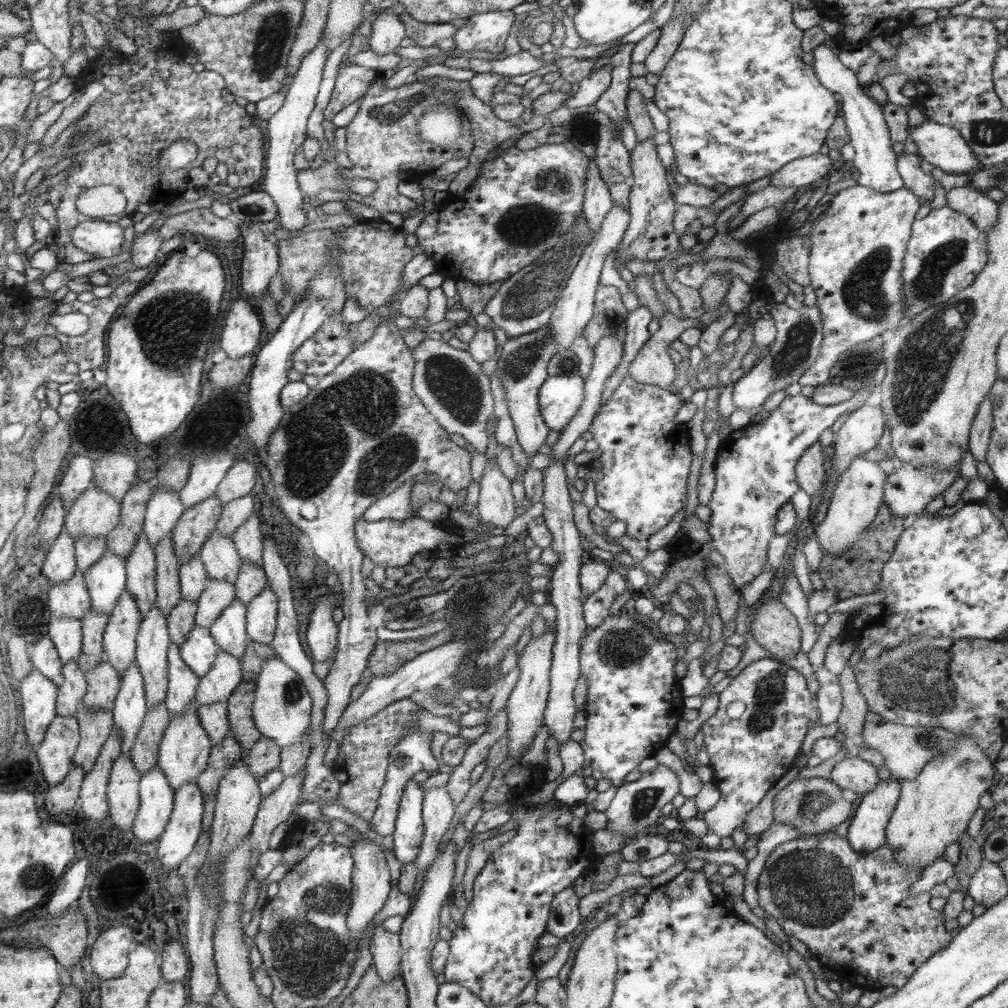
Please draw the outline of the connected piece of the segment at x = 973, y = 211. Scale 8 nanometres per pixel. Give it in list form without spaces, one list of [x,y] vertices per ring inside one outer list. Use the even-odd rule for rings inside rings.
[[[954,187],[946,191],[946,207],[968,215],[980,232],[988,234],[996,223],[997,203],[972,187]]]

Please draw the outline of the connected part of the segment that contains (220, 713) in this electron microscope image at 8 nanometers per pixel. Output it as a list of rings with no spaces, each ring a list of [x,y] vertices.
[[[227,702],[205,704],[197,706],[197,715],[200,726],[206,731],[212,745],[222,742],[229,734],[229,720],[227,717]]]

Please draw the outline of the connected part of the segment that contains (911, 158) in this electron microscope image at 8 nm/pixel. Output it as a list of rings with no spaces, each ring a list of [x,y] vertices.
[[[897,147],[895,153],[897,170],[905,183],[904,190],[914,192],[918,199],[922,199],[922,205],[931,203],[934,199],[934,179],[922,171],[922,158],[918,154],[906,154],[901,147]]]

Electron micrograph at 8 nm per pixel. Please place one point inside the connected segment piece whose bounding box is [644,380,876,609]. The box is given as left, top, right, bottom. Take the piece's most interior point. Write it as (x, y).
(755, 469)

